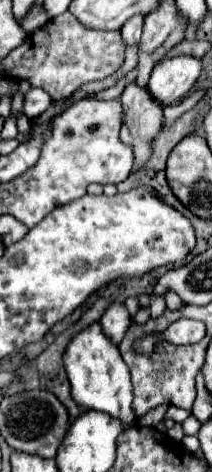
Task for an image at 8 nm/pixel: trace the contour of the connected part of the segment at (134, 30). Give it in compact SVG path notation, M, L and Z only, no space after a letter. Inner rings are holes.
M133 16L131 20L127 20L127 24L121 28L121 36L125 38L125 48L131 48L139 42L141 36L141 28L143 28L143 18L145 16Z

